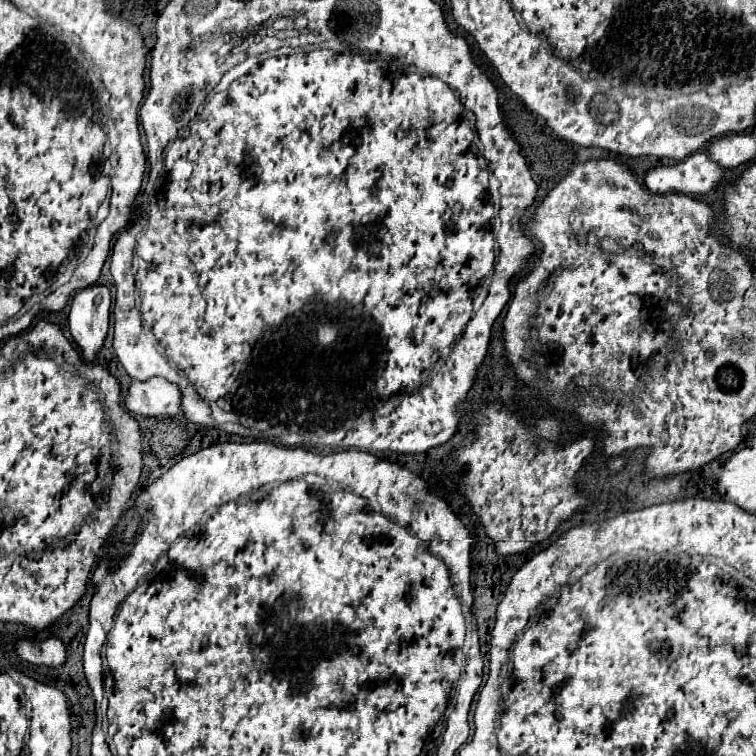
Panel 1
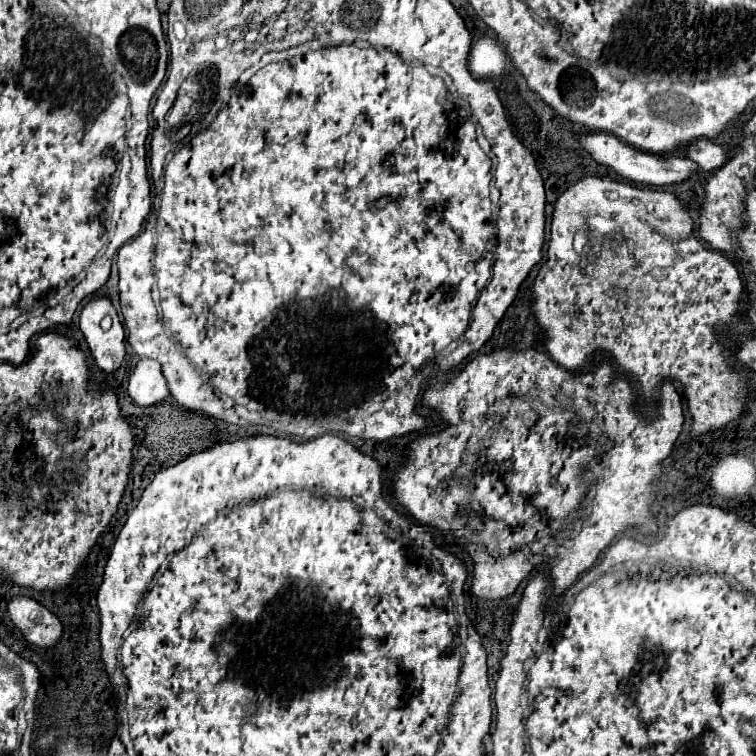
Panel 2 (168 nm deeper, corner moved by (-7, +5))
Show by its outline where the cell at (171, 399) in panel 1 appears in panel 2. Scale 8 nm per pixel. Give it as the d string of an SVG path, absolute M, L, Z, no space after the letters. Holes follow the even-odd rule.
M152 359L138 361L128 381L128 395L138 407L150 407L162 403L170 395L168 383L156 361Z

